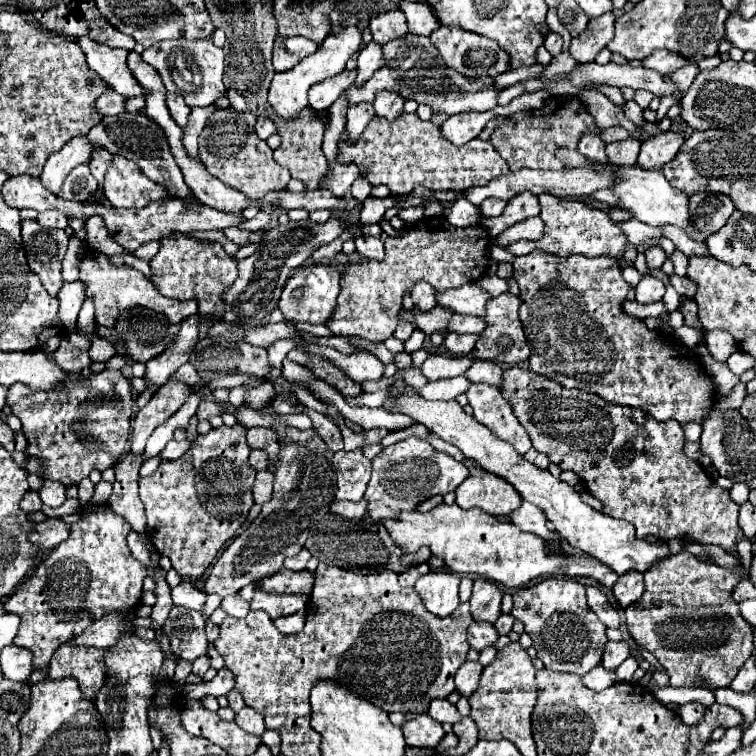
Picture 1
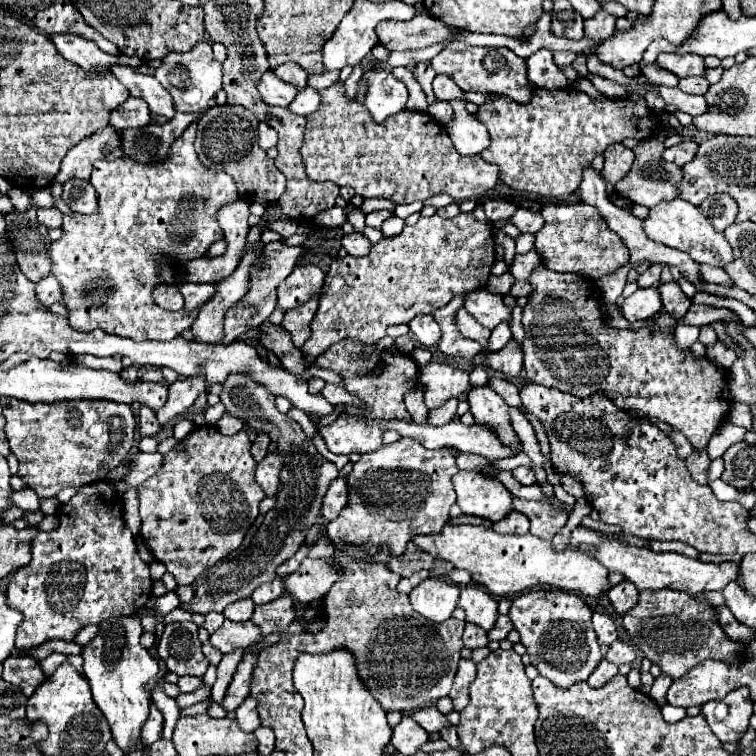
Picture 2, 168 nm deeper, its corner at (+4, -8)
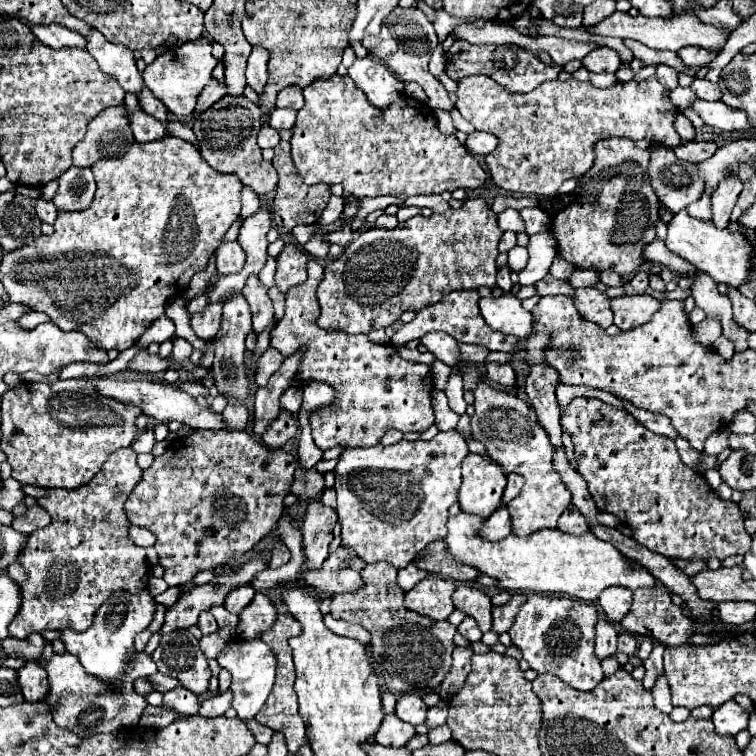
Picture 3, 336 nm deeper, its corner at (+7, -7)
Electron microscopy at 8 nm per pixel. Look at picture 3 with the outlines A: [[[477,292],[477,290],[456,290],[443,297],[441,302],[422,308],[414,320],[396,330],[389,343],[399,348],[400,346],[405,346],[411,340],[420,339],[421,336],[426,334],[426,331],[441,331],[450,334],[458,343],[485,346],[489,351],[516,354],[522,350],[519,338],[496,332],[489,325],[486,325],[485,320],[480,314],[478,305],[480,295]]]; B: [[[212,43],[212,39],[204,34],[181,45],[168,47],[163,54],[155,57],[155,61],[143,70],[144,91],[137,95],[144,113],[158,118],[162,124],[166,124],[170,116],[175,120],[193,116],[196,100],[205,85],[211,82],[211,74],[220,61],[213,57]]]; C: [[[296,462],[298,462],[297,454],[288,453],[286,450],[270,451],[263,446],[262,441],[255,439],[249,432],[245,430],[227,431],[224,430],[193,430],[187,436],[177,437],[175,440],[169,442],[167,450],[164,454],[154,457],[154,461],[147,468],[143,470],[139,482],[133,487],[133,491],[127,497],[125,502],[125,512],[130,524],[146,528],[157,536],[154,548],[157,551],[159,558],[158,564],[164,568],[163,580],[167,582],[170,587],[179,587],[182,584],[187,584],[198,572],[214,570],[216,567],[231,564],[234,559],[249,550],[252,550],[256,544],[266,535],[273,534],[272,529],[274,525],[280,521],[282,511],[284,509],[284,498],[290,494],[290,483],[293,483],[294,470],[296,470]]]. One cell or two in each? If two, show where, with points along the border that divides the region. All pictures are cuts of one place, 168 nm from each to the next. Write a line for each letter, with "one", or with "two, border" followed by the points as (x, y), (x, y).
A: one
B: two, border (144, 87), (165, 106), (169, 116)
C: one

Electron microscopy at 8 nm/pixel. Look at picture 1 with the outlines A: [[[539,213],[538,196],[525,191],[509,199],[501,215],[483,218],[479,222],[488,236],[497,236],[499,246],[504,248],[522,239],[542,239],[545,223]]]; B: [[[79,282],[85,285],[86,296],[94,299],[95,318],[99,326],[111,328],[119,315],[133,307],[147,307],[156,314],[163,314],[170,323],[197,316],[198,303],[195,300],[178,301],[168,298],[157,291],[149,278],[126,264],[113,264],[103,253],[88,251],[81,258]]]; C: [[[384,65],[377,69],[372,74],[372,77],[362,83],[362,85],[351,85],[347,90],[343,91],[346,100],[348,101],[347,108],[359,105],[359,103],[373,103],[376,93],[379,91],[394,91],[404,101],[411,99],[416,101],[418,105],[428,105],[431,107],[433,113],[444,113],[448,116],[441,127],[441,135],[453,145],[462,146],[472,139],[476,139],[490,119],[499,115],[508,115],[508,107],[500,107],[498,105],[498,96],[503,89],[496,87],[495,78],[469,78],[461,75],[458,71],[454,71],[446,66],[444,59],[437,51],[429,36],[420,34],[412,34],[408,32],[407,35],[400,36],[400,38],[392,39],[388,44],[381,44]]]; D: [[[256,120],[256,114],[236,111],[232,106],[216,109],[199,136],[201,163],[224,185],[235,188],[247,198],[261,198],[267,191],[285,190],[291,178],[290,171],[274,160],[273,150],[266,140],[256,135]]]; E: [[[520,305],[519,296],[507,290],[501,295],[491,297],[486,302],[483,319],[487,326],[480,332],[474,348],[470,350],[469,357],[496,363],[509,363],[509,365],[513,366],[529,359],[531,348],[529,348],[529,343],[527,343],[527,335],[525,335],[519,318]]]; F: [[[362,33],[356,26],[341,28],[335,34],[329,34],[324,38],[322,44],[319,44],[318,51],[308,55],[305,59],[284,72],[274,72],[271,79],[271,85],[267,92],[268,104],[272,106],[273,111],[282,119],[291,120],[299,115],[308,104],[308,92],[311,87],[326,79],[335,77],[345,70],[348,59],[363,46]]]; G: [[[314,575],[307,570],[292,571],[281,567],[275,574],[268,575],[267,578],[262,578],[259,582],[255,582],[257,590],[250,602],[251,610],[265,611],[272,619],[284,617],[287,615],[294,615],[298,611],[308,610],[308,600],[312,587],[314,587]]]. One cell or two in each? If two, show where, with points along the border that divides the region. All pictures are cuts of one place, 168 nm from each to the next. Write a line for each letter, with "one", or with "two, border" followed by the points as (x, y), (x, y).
A: two, border (538, 216), (526, 218), (506, 228), (497, 236)
B: one
C: two, border (498, 105), (489, 110), (469, 110), (451, 114), (448, 117)
D: one
E: one
F: one
G: two, border (257, 590), (277, 594), (303, 593), (308, 596)

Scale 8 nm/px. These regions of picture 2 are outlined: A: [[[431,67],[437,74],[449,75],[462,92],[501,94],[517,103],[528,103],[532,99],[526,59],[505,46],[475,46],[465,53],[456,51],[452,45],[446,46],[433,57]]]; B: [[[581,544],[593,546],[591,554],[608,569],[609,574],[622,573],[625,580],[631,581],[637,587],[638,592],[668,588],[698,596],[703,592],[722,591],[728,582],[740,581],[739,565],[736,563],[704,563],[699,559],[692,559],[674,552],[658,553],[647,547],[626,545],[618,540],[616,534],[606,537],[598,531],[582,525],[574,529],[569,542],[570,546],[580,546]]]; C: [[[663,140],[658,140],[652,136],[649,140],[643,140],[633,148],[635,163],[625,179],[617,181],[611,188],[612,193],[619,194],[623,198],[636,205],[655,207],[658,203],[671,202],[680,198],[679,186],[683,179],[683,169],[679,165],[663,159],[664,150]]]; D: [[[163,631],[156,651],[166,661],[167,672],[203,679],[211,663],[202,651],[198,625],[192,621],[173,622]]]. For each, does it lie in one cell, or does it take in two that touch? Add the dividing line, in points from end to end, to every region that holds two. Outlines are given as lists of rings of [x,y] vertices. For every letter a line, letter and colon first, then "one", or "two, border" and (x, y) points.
A: one
B: one
C: one
D: one

